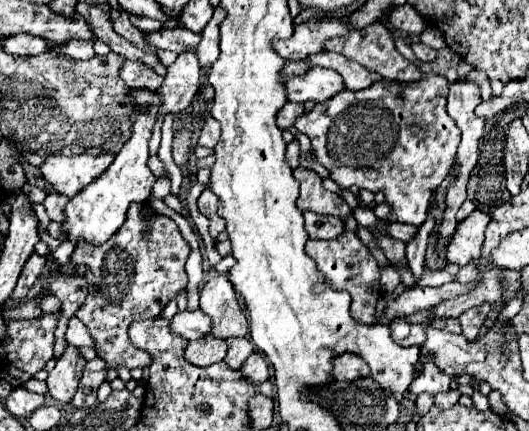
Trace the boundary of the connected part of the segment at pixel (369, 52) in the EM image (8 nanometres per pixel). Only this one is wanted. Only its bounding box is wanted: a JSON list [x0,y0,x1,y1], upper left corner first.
[324,22,422,82]

